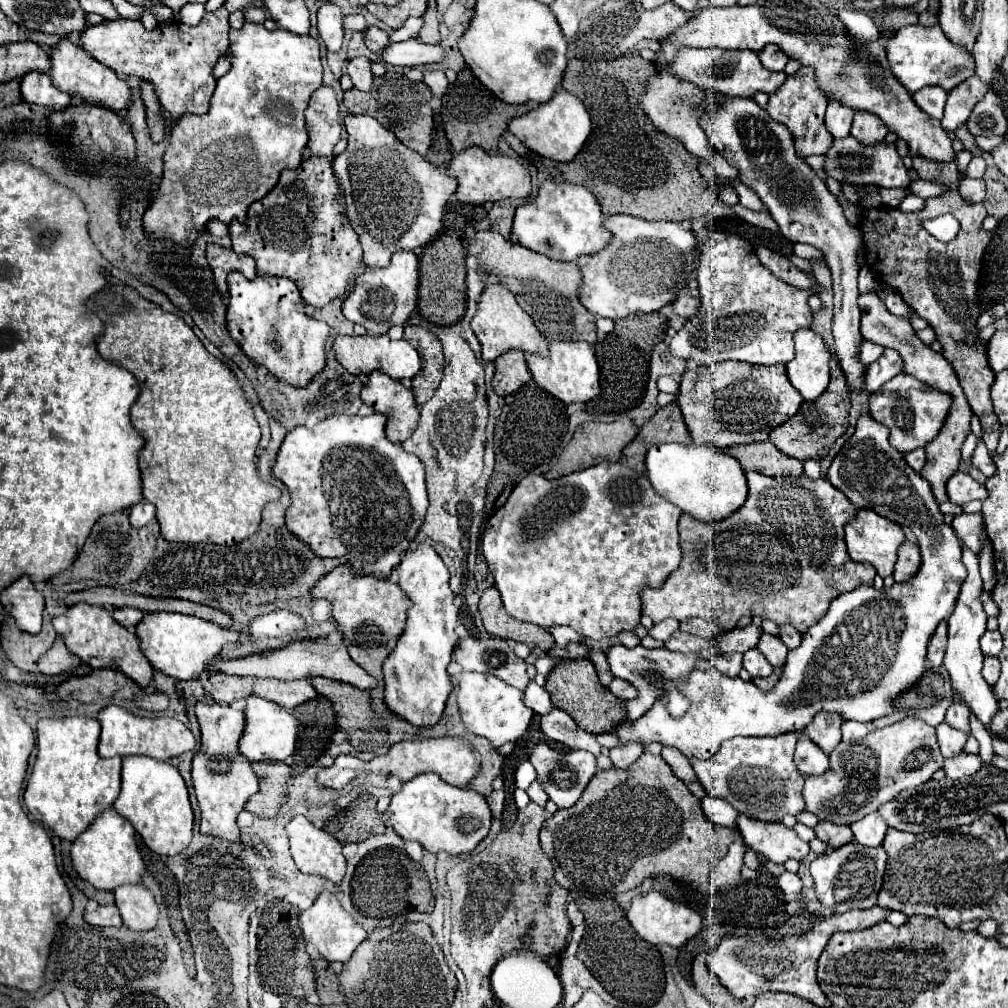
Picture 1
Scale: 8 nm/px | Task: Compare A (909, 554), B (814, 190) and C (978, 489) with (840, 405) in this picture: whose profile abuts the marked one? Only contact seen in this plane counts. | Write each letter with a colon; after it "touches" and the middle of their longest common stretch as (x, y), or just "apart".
A: apart
B: touches (843, 373)
C: apart

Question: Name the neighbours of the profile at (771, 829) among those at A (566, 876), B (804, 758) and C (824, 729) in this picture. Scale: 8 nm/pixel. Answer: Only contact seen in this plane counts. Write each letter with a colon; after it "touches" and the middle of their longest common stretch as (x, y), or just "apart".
A: touches (738, 832)
B: apart
C: apart

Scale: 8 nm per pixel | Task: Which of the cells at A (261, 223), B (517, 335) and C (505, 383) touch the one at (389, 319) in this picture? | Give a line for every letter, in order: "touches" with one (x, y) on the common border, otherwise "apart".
A: touches (352, 282)
B: apart
C: apart

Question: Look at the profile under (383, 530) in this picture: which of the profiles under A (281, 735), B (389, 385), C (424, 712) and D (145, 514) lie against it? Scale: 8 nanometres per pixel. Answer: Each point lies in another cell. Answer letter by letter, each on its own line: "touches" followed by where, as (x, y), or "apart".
A: apart
B: touches (384, 429)
C: touches (402, 556)
D: apart

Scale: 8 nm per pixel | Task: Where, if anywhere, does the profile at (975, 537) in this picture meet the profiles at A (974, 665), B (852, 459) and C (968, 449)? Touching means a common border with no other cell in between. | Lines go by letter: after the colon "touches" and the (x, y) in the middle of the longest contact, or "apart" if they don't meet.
A: touches (970, 548)
B: touches (956, 534)
C: apart

